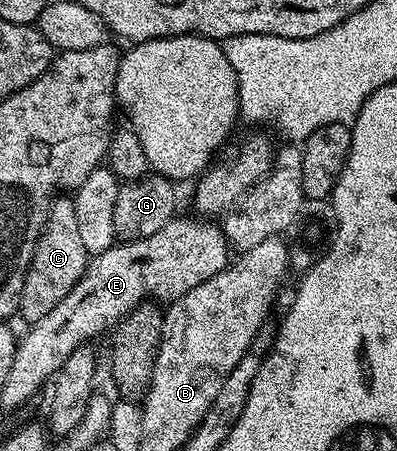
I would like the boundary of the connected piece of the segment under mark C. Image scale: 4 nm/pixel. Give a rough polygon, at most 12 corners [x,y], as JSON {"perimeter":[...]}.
{"perimeter":[[69,195],[50,204],[20,290],[31,325],[80,282],[88,263]]}

